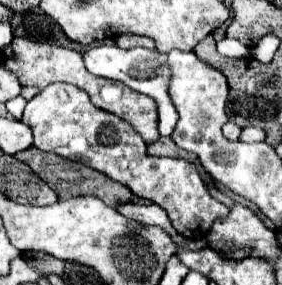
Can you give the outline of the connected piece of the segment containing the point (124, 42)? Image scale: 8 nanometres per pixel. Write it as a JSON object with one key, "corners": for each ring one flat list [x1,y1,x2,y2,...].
{"corners":[[118,35,116,37,116,45,122,49,130,49,130,47,148,47,154,49,154,41,150,37,138,37,138,35]]}

